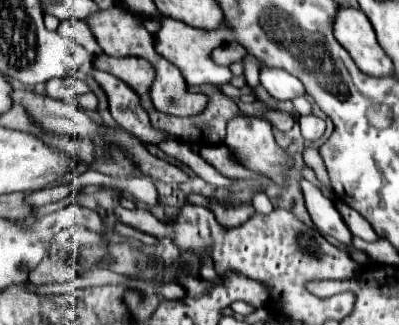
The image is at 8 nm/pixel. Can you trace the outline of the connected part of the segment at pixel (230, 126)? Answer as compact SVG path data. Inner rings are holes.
M239 113L237 117L233 117L227 123L227 145L235 145L235 149L239 149L239 153L243 153L243 157L247 157L247 165L251 165L251 171L267 175L275 183L283 183L283 171L291 165L291 161L285 155L285 151L275 143L271 125L265 119L249 117L245 113Z

